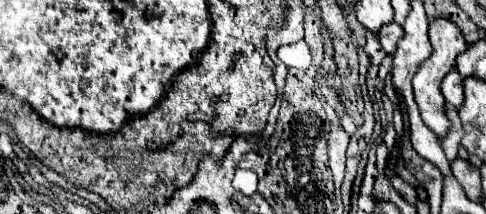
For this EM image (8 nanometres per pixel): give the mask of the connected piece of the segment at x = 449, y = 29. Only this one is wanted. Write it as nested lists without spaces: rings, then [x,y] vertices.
[[[435,19],[429,23],[429,39],[433,45],[433,53],[427,61],[421,63],[417,75],[413,77],[413,91],[415,91],[415,101],[419,105],[423,123],[437,135],[437,139],[441,141],[443,137],[447,137],[449,129],[451,129],[451,121],[445,115],[445,97],[441,95],[441,79],[455,69],[455,61],[457,57],[467,49],[467,43],[463,41],[463,35],[459,31],[459,27],[447,19]]]

